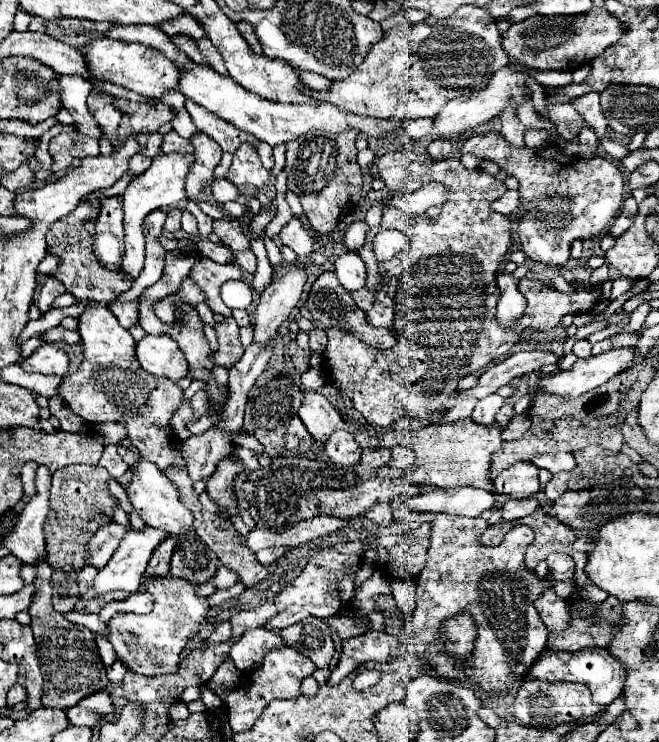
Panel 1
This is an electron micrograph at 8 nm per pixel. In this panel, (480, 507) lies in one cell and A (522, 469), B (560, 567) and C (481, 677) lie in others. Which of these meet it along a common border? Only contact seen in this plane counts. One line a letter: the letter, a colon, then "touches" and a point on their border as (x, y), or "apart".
A: touches (501, 493)
B: apart
C: touches (460, 515)

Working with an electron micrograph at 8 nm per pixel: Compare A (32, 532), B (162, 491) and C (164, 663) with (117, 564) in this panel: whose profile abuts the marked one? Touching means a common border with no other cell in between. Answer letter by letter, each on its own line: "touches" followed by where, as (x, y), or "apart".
A: apart
B: touches (158, 528)
C: touches (140, 581)

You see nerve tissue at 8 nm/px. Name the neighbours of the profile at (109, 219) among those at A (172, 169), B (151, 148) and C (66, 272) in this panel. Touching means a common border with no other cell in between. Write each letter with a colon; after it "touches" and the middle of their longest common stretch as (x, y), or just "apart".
A: touches (123, 231)
B: apart
C: touches (99, 260)

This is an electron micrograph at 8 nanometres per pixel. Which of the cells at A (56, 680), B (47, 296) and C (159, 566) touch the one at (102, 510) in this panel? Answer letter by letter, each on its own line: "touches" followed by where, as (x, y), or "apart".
A: touches (49, 564)
B: apart
C: apart

